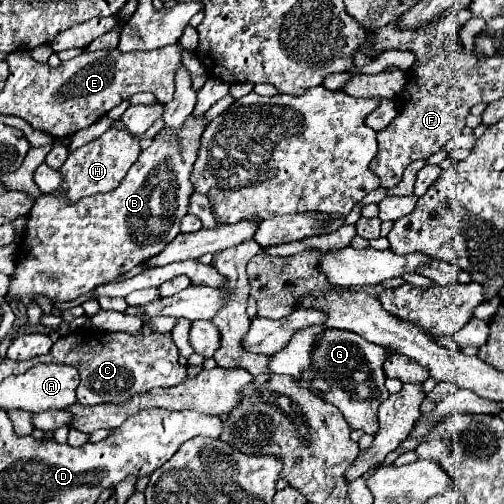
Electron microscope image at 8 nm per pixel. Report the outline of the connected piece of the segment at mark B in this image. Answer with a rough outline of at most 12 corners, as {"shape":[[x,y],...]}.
{"shape":[[204,118],[114,192],[42,194],[8,296],[72,302],[180,234]]}

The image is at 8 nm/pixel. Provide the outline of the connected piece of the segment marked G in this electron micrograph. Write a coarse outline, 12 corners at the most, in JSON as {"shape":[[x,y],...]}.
{"shape":[[326,328],[302,378],[374,436],[388,348]]}

